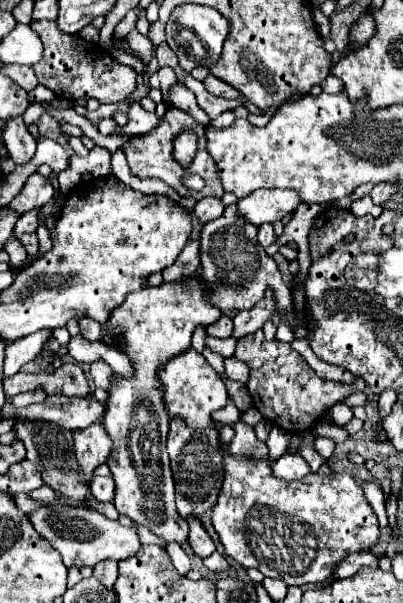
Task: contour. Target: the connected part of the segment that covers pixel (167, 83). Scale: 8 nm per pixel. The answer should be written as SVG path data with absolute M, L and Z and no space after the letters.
M166 66L159 69L158 76L163 96L162 102L168 107L170 105L169 90L177 83L176 75L171 67Z

